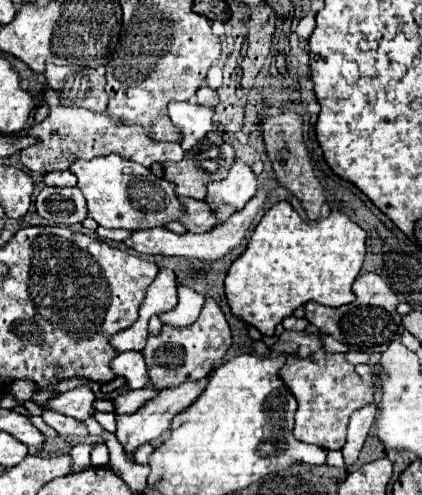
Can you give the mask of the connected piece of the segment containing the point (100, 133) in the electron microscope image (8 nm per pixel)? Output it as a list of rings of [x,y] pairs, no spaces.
[[[50,88],[46,90],[46,102],[50,106],[48,118],[40,124],[34,124],[28,130],[28,136],[36,138],[38,142],[20,152],[22,164],[34,172],[48,174],[52,170],[68,170],[76,158],[90,160],[90,158],[106,156],[112,152],[116,152],[128,160],[134,160],[146,168],[150,168],[150,164],[154,164],[154,162],[168,162],[168,160],[178,162],[180,158],[184,158],[184,150],[178,142],[156,142],[148,136],[144,126],[140,126],[136,122],[118,124],[118,122],[114,122],[114,118],[108,118],[106,112],[94,114],[88,108],[62,106],[60,100],[56,98],[56,92]]]

